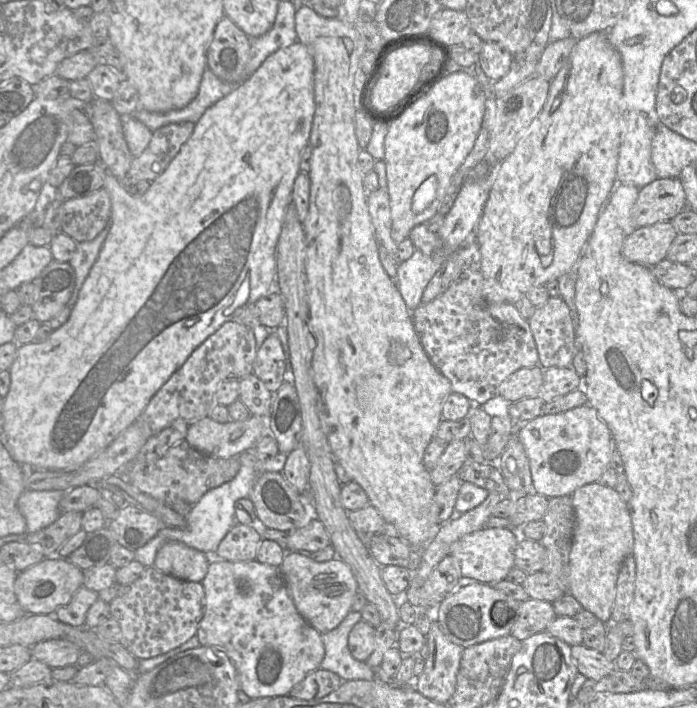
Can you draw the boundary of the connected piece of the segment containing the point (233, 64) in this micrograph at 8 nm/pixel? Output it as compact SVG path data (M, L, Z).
M224 16L216 25L207 49L207 67L222 81L239 85L245 81L252 37Z

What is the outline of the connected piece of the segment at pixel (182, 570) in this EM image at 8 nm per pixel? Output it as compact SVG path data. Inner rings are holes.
M169 541L157 552L153 567L181 580L202 582L208 572L210 556L182 542Z

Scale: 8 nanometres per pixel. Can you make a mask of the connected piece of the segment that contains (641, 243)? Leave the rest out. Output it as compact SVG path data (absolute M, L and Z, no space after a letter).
M662 221L653 225L636 228L622 244L622 256L629 262L652 268L666 258L667 251L678 235L671 221Z

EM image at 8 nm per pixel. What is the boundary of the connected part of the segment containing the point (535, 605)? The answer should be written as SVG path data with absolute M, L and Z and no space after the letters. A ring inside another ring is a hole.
M528 599L520 603L518 618L511 628L510 635L524 641L544 631L556 617L552 603Z

